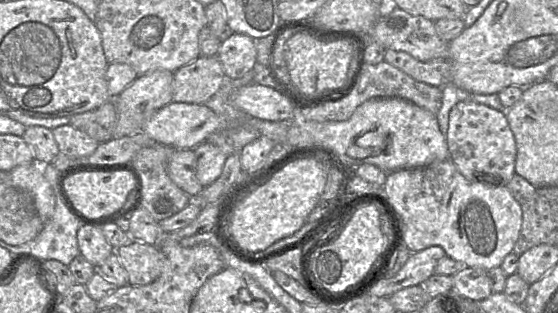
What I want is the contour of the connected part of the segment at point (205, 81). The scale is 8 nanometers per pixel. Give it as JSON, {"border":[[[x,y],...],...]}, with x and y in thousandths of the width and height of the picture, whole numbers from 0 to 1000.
{"border":[[[357,179],[310,230],[308,319],[366,332],[403,262],[405,243],[389,179]]]}

